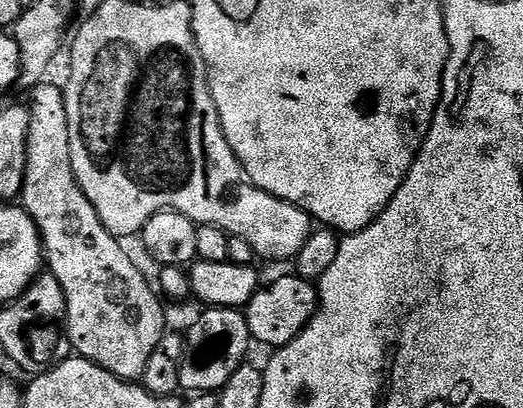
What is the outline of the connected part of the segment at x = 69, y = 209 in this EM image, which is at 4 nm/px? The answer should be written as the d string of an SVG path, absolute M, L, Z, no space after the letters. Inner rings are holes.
M44 82L38 84L30 96L31 121L21 204L39 227L50 275L55 276L57 282L61 282L61 290L65 290L71 347L114 376L128 382L138 381L149 362L149 354L157 350L157 342L161 342L165 331L164 301L152 285L152 289L147 285L142 270L119 245L122 244L120 237L105 230L93 202L89 202L73 174L63 88Z

